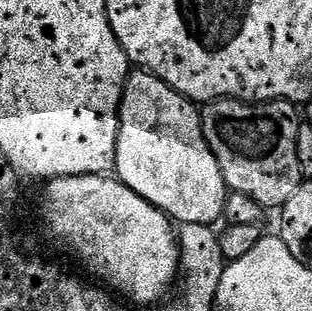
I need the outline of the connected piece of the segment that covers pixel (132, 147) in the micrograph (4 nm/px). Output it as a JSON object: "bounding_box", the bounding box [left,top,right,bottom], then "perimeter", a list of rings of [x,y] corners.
{"bounding_box":[114,70,226,227],"perimeter":[[[141,70],[129,74],[118,112],[114,175],[138,198],[145,199],[151,207],[164,212],[169,220],[176,222],[177,219],[178,222],[189,223],[192,227],[204,227],[223,216],[226,188],[220,178],[216,160],[202,138],[201,124],[197,116],[196,119],[192,116],[191,109],[193,110],[183,95],[167,87],[156,76]]]}

